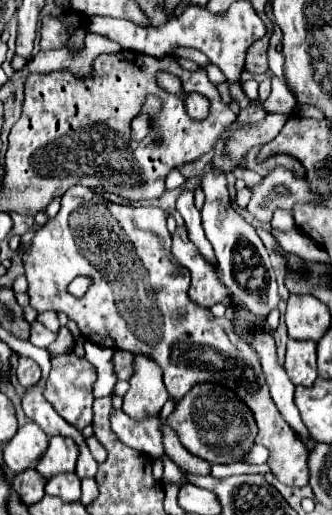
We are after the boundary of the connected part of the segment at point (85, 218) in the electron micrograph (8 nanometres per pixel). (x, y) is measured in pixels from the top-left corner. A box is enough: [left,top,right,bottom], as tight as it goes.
[23,185,309,487]

